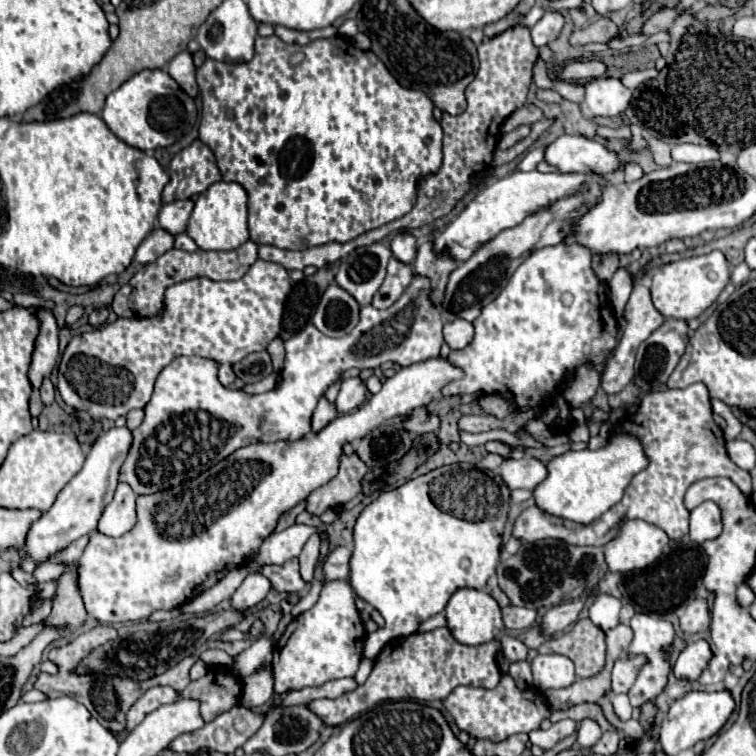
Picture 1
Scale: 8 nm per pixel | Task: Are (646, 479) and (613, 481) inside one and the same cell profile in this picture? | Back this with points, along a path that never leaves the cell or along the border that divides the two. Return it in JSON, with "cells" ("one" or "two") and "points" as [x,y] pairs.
{"cells":"two","points":[[598,518],[622,500],[624,491],[630,484],[630,481],[632,481],[632,477],[648,466],[648,459],[646,459],[644,448],[638,440]]}

